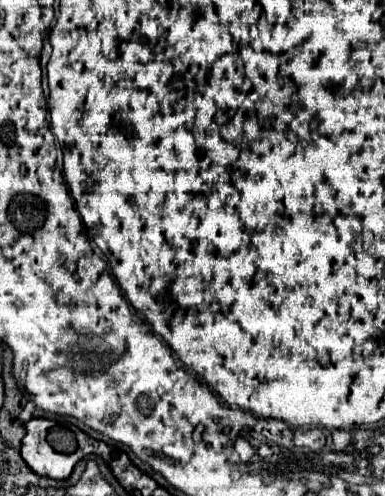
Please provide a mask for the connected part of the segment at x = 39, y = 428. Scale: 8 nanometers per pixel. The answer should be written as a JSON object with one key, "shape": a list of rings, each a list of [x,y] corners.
{"shape":[[[30,419],[24,425],[26,435],[22,439],[22,459],[38,475],[44,475],[44,477],[50,477],[50,479],[68,479],[68,475],[74,469],[74,461],[80,461],[80,457],[76,459],[74,451],[72,453],[60,453],[54,447],[50,447],[50,443],[46,441],[46,435],[52,427],[54,427],[54,421],[50,421],[50,419]]]}

